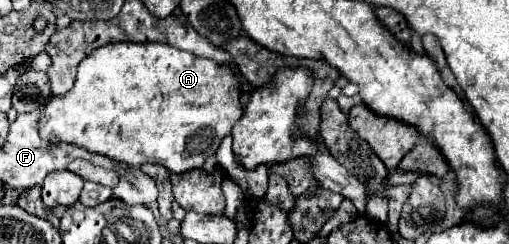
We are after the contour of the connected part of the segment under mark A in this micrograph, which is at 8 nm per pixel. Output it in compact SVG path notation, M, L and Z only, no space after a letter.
M112 43L112 45L100 47L100 49L92 51L88 57L84 57L84 61L78 65L76 83L68 93L52 95L44 103L44 113L40 115L40 137L48 143L70 143L70 145L76 145L76 147L84 147L92 153L100 153L100 155L104 155L112 161L124 163L126 167L140 167L142 163L158 163L158 165L166 167L172 173L184 173L188 169L200 169L204 165L206 157L216 153L220 141L230 133L232 121L236 121L236 117L240 117L240 89L238 89L238 79L236 79L234 71L228 65L218 65L216 61L190 55L186 51L170 47L166 43L148 43L148 45Z

